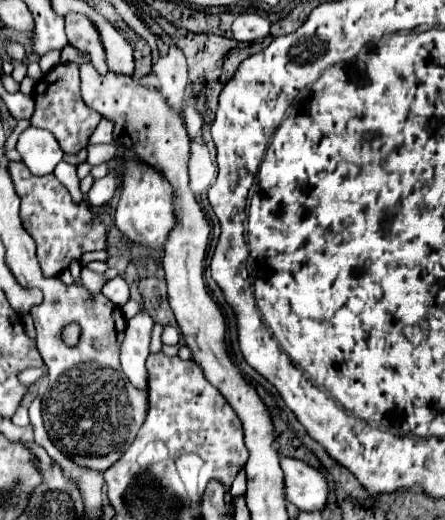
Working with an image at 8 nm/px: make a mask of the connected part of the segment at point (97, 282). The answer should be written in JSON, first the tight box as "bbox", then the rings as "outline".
{"bbox":[81,267,105,293],"outline":[[[87,267],[81,269],[81,283],[85,289],[91,289],[91,293],[99,293],[101,287],[105,285],[105,277],[101,273],[91,273]]]}

